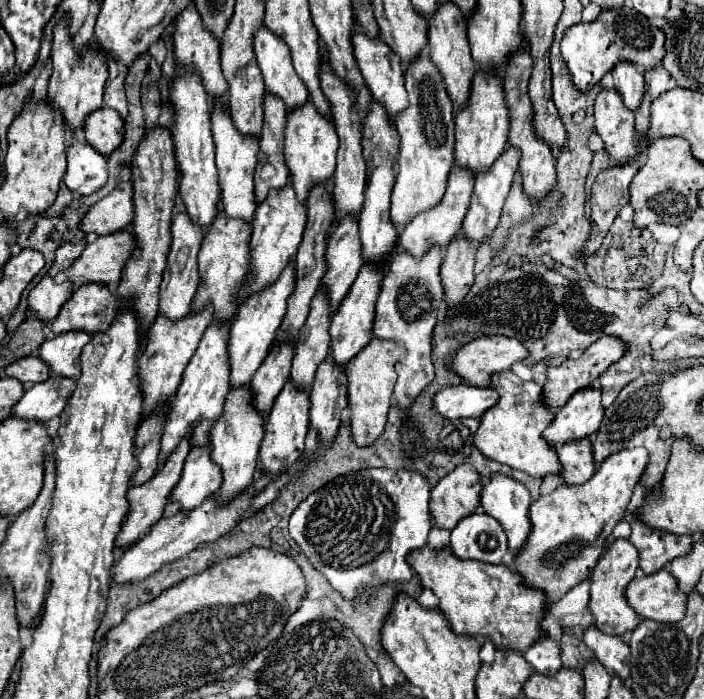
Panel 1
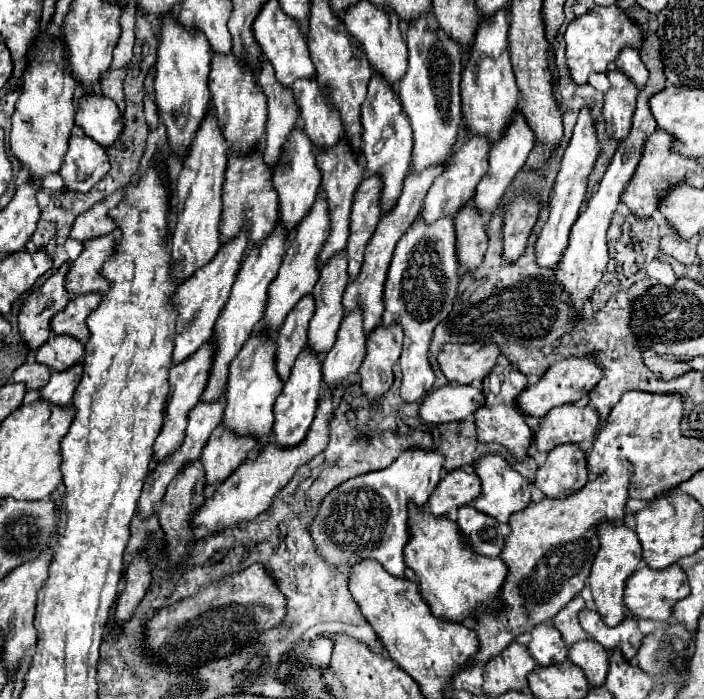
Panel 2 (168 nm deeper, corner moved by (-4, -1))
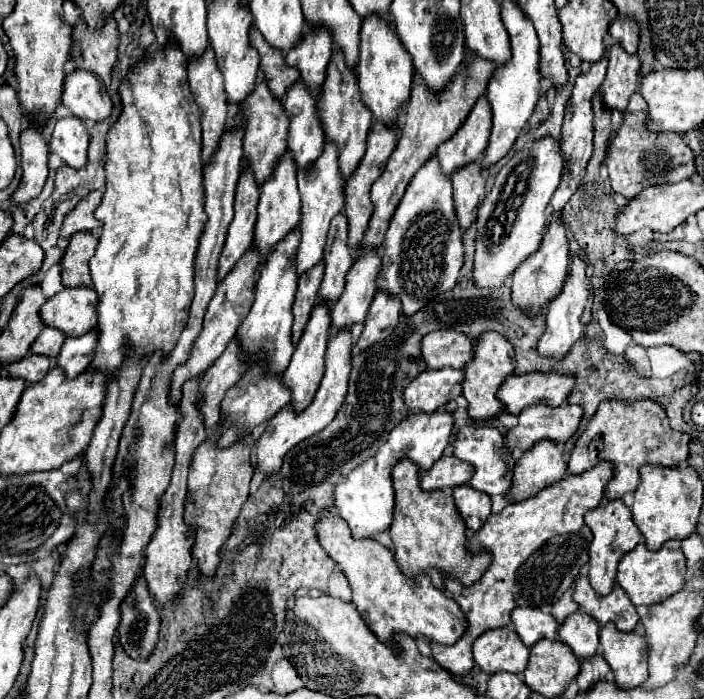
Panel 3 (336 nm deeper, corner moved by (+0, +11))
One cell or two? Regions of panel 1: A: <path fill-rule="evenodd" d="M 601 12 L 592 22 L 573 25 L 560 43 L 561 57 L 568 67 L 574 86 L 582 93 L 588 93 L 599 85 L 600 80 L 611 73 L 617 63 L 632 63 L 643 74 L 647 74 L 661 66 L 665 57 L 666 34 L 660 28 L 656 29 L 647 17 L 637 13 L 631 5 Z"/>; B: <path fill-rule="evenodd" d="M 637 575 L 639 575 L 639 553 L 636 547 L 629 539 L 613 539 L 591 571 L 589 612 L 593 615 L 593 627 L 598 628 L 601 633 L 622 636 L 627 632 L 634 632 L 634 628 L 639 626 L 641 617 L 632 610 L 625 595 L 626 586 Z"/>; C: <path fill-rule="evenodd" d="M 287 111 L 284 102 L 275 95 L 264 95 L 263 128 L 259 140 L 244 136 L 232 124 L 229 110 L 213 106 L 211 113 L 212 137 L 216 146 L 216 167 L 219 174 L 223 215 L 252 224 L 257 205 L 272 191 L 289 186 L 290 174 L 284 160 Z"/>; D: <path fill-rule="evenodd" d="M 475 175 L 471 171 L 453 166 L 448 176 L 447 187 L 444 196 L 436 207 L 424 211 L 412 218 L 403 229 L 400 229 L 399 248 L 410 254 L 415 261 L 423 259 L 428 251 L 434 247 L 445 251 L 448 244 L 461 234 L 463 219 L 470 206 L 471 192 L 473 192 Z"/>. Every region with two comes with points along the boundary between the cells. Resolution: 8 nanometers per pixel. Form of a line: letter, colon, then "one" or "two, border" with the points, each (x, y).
A: one
B: one
C: two, border (259, 140), (253, 175), (254, 198), (257, 204)
D: one

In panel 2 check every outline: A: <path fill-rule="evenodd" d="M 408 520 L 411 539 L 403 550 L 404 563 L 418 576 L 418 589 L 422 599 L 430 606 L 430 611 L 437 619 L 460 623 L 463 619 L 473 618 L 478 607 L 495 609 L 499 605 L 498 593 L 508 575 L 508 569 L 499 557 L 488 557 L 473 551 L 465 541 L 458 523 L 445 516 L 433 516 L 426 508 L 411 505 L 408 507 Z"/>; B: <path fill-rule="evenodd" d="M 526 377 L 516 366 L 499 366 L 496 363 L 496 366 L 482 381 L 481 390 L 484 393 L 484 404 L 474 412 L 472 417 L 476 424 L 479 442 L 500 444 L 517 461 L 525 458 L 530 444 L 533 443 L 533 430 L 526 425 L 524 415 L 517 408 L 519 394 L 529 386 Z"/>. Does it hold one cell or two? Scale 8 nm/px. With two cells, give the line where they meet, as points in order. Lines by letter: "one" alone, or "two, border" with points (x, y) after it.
A: one
B: one

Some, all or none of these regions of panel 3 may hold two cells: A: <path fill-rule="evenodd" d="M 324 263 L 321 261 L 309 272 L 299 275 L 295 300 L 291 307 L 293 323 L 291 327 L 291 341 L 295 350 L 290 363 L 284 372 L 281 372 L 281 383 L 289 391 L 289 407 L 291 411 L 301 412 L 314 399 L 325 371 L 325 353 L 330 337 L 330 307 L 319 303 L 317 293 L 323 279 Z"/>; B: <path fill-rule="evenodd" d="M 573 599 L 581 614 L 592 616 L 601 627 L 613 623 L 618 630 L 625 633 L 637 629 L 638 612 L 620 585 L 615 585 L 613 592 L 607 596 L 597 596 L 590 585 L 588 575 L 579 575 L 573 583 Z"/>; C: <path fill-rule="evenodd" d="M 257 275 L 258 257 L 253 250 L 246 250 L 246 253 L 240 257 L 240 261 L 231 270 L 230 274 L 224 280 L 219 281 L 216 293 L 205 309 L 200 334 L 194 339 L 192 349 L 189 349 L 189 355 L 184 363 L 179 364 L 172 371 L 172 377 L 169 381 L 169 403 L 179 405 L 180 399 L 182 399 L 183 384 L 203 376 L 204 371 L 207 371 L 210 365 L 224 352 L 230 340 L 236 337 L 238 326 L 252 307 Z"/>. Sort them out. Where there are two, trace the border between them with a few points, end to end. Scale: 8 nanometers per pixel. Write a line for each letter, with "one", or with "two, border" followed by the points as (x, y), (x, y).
A: two, border (318, 302), (311, 309), (295, 347)
B: one
C: one

